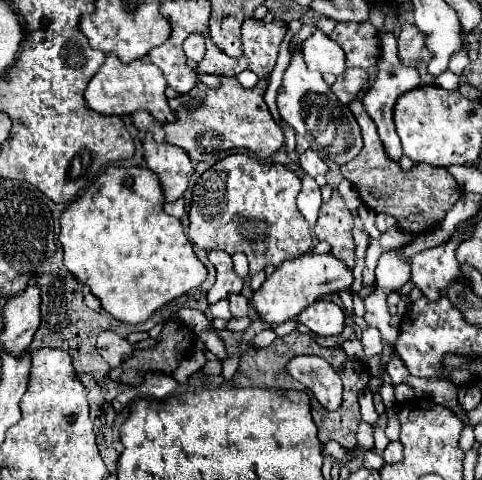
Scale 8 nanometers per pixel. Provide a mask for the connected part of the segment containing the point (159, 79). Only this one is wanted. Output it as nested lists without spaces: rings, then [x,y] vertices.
[[[109,52],[105,58],[105,64],[91,78],[85,90],[85,100],[95,112],[101,112],[101,114],[123,116],[123,114],[133,114],[137,110],[147,110],[159,122],[173,122],[175,112],[169,108],[165,88],[167,88],[167,82],[163,78],[163,72],[149,58],[141,58],[125,64],[125,62],[119,62],[117,54]]]

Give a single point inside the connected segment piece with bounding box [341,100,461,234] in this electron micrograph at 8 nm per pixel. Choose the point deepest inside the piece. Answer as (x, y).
(419, 198)

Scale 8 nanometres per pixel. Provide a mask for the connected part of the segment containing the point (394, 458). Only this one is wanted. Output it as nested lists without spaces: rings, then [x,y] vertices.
[[[389,442],[383,452],[385,462],[401,462],[403,460],[403,444],[401,442]]]

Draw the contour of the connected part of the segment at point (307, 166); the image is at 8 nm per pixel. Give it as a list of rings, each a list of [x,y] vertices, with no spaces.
[[[307,150],[305,154],[301,154],[301,158],[299,158],[299,164],[301,164],[301,168],[309,174],[309,176],[319,176],[319,174],[327,174],[329,172],[329,166],[313,152],[313,150]]]

